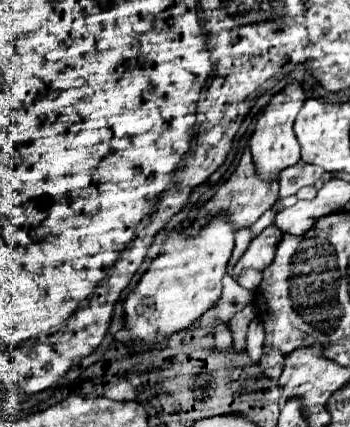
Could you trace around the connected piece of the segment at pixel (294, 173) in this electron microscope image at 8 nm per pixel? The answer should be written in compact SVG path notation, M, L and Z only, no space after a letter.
M297 162L285 170L281 170L279 174L279 200L297 194L303 186L311 186L313 182L321 180L325 174L323 168L315 166L315 164L307 164L307 162Z

